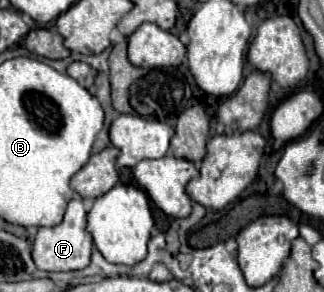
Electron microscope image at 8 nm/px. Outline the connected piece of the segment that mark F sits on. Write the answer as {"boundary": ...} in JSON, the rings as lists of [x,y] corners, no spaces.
{"boundary":[[[74,196],[68,202],[64,220],[52,228],[38,228],[38,234],[32,244],[32,260],[38,270],[44,272],[64,272],[64,270],[82,270],[90,264],[92,254],[92,236],[86,230],[86,210],[80,196]]]}

